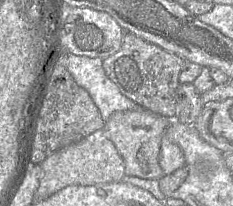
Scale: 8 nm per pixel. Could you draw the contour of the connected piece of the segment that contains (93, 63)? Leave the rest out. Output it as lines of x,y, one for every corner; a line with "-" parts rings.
67,53
66,68
75,82
84,88
97,106
101,118
106,122
117,111
142,109
138,104
124,96
119,88
108,78
103,69
103,59
77,56

